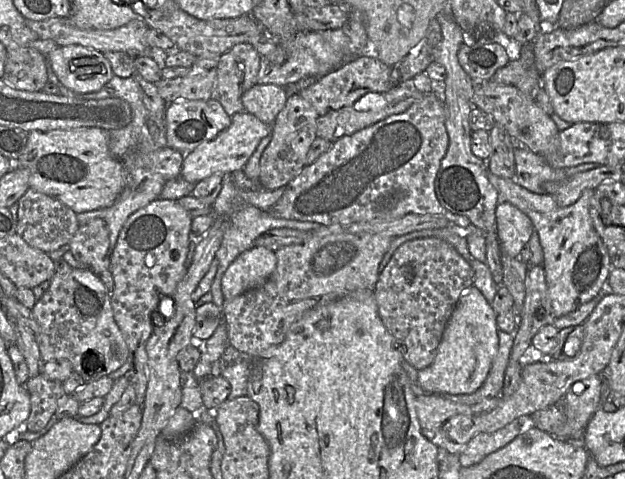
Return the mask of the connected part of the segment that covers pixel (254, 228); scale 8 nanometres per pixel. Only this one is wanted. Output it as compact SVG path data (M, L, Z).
M246 205L240 211L235 213L234 215L229 216L229 227L227 228L220 248L216 253L216 258L219 261L217 273L211 285L211 293L213 295L213 302L223 311L224 302L226 299L222 293L222 278L224 273L230 264L244 251L250 249L254 246L255 241L262 234L277 228L289 228L289 229L297 229L297 230L312 230L319 227L325 227L326 225L322 225L316 222L310 221L297 221L290 219L283 219L274 217L269 212L262 211L261 209L253 206Z

